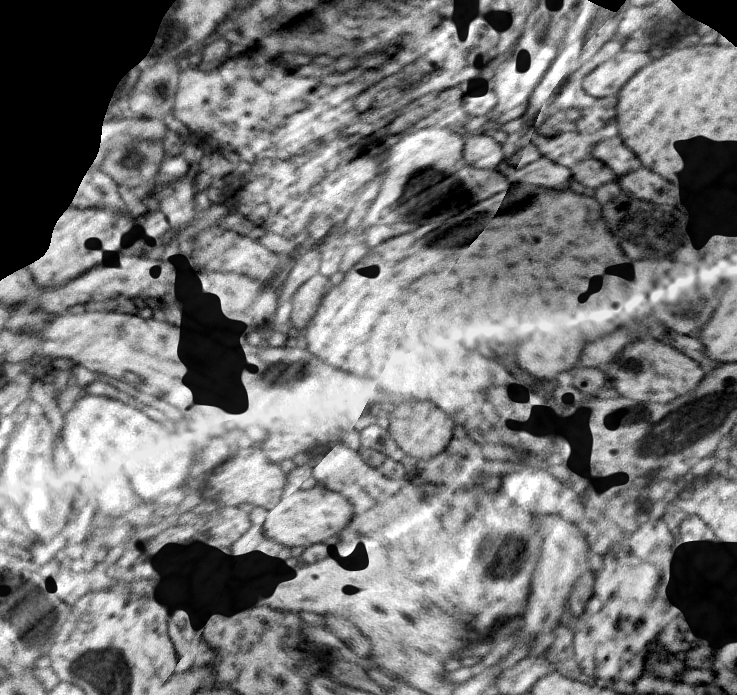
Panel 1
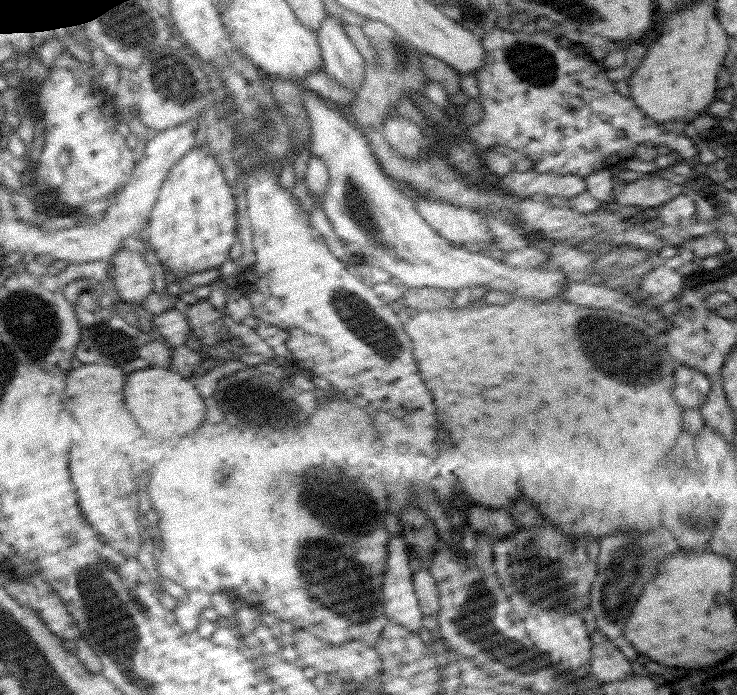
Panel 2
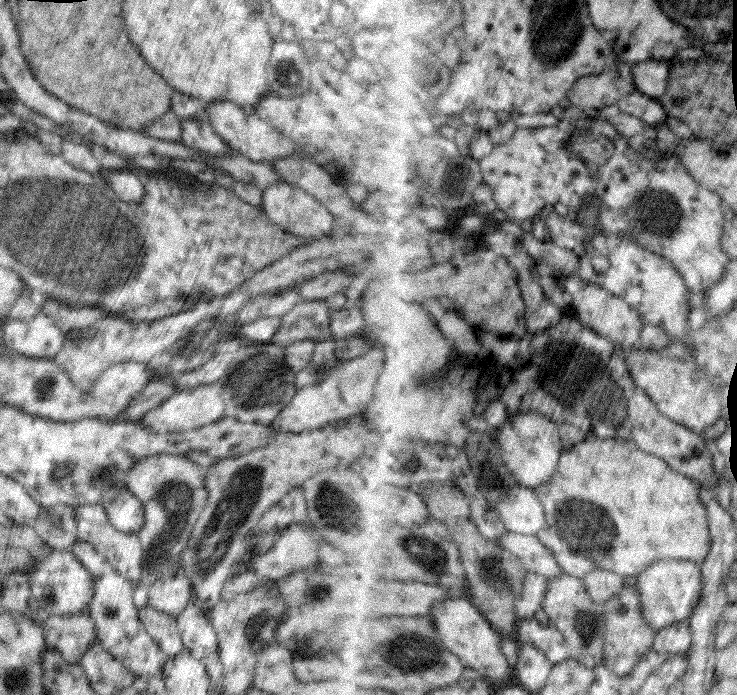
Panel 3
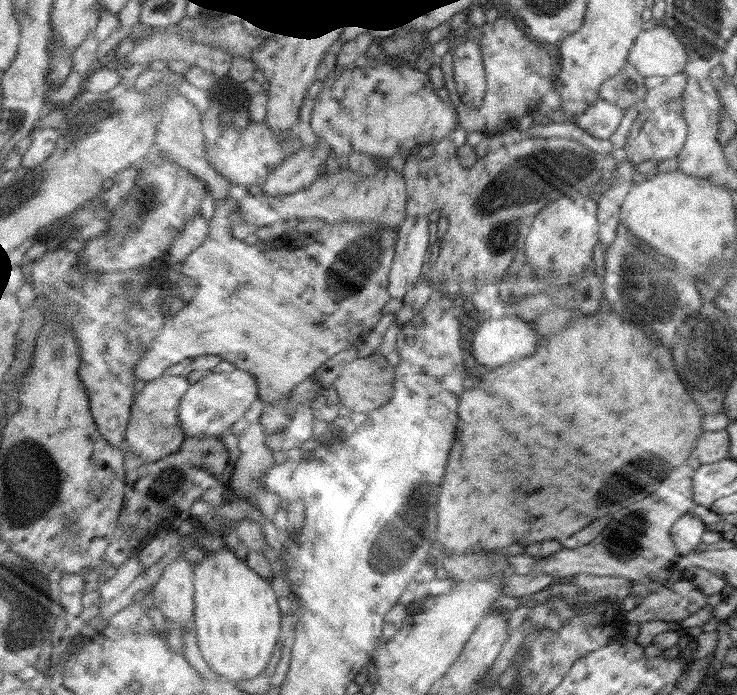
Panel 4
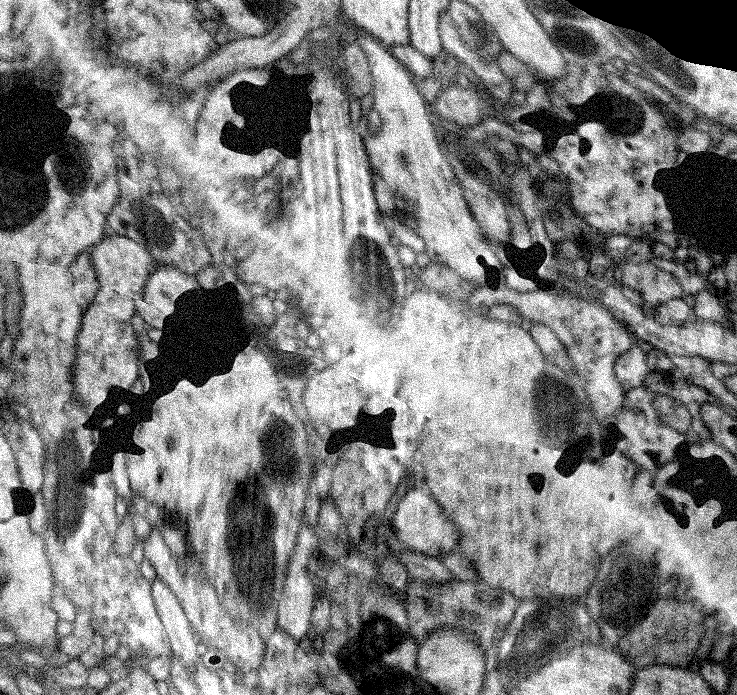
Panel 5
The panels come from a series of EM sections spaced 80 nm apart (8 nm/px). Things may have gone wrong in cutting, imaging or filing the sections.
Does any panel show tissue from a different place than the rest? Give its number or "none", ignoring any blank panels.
3

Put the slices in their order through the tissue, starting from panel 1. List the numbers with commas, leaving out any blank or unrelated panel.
1, 4, 5, 2

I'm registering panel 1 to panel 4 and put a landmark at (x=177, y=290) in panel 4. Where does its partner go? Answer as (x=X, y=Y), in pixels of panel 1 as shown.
(x=340, y=637)

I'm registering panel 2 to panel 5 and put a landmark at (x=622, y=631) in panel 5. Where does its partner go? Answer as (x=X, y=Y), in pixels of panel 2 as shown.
(x=704, y=530)

